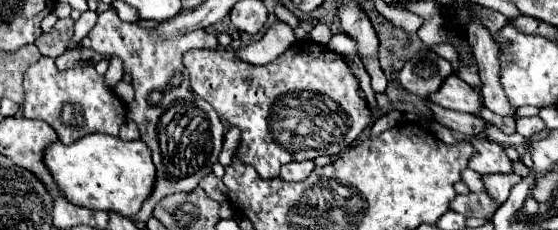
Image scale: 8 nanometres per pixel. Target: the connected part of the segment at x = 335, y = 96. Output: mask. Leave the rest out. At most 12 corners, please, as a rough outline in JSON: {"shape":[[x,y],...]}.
{"shape":[[314,41],[268,65],[184,53],[192,91],[262,179],[336,157],[372,123]]}

